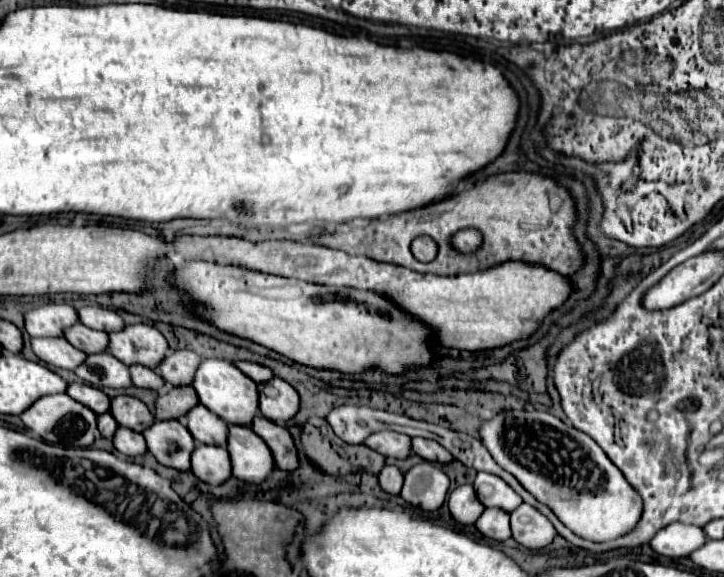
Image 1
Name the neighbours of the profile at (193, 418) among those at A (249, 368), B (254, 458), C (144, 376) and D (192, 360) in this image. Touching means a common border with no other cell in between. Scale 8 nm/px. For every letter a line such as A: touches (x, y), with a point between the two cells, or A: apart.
A: apart
B: touches (227, 435)
C: apart
D: apart

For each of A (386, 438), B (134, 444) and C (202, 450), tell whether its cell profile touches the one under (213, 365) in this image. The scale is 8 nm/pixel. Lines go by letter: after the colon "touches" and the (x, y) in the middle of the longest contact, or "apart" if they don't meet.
A: apart
B: apart
C: apart

